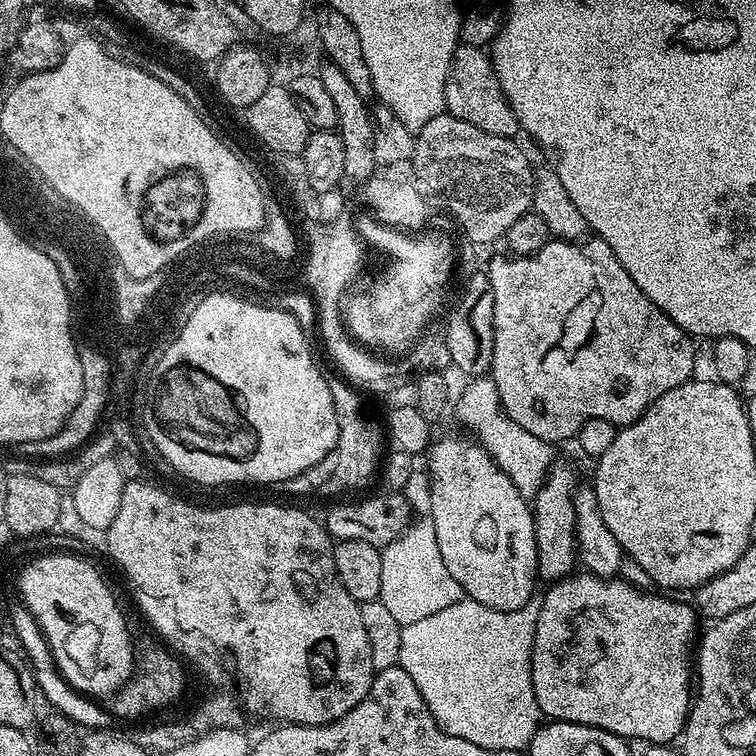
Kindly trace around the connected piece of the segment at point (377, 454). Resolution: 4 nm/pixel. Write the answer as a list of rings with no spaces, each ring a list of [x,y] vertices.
[[[339,375],[328,376],[330,394],[334,398],[334,408],[340,408],[338,419],[338,442],[336,453],[338,454],[338,466],[329,479],[327,487],[337,488],[344,492],[347,488],[364,488],[372,479],[377,479],[382,468],[382,461],[386,456],[386,436],[380,428],[364,413],[364,404],[360,401],[361,393]]]

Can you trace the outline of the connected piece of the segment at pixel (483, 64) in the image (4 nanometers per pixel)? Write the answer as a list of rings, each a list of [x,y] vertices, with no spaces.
[[[462,42],[456,46],[451,68],[447,72],[444,104],[447,115],[462,118],[463,121],[495,136],[512,138],[517,135],[515,132],[521,131],[518,118],[498,82],[492,59],[479,45]]]

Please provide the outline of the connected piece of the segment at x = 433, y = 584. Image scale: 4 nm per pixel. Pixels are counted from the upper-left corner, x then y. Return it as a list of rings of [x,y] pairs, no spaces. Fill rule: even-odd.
[[[403,539],[392,544],[385,544],[382,558],[382,590],[380,601],[390,610],[394,622],[401,626],[410,622],[419,622],[421,618],[430,618],[430,614],[438,614],[438,610],[446,610],[446,606],[454,606],[454,602],[465,599],[464,588],[454,582],[450,570],[446,570],[446,562],[440,560],[440,551],[435,542],[428,544],[404,544]]]

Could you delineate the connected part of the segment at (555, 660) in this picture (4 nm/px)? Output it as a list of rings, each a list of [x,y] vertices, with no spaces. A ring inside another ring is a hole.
[[[569,574],[562,580],[555,581],[552,588],[545,594],[544,600],[539,601],[540,613],[534,634],[532,647],[532,681],[534,682],[534,698],[538,698],[541,713],[549,721],[565,720],[571,724],[585,724],[591,728],[601,728],[615,736],[622,736],[629,742],[646,740],[649,745],[671,745],[683,733],[688,722],[690,705],[694,700],[694,688],[688,683],[694,680],[694,645],[698,640],[696,620],[698,612],[691,603],[683,604],[680,600],[671,600],[671,595],[657,594],[652,590],[636,588],[621,578],[604,579],[600,576]]]

